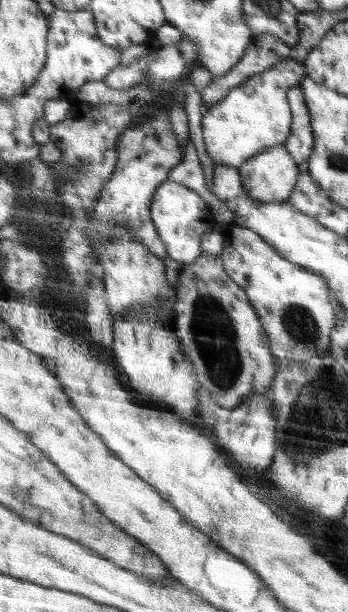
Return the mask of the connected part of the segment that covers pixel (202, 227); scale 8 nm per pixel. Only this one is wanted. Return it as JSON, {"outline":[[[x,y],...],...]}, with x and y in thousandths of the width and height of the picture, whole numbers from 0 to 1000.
{"outline":[[[480,296],[445,314],[434,332],[437,358],[454,373],[454,382],[477,400],[480,418],[529,433],[549,433],[580,413],[583,386],[609,377],[609,345],[598,342],[592,328],[552,309],[517,299]]]}

